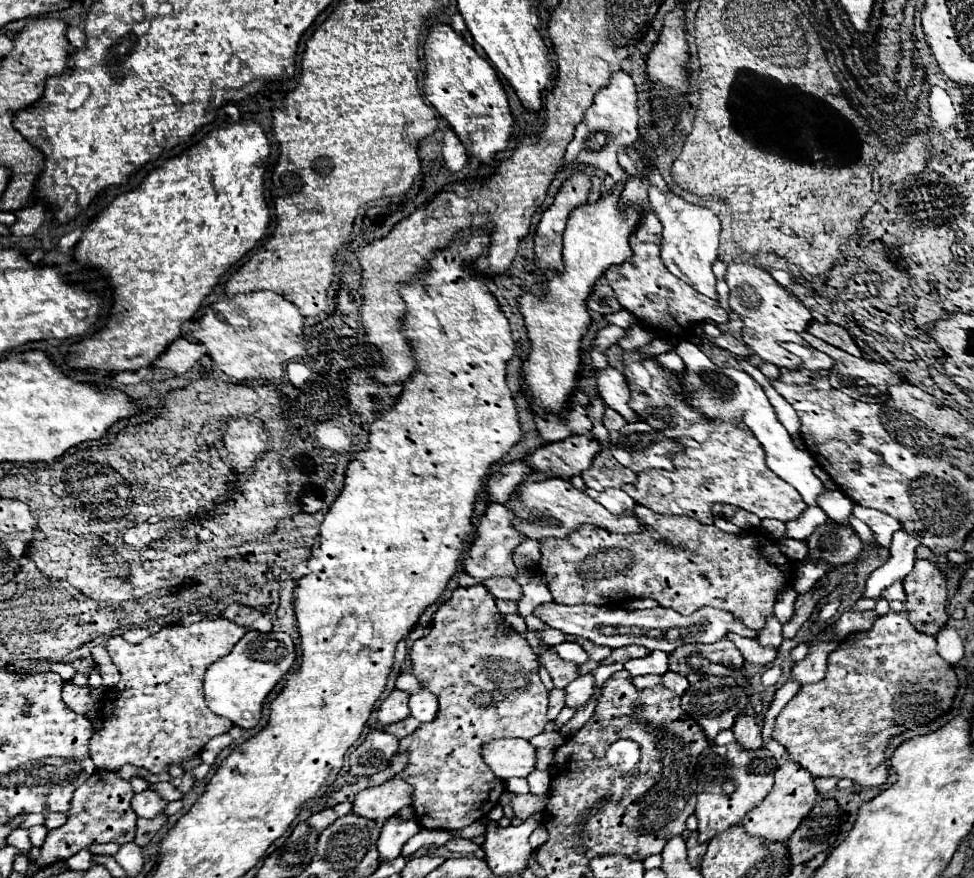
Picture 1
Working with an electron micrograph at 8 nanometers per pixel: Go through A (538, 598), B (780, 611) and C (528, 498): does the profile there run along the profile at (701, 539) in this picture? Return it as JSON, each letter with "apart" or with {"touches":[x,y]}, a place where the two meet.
{"A":{"touches":[546,584]},"B":{"touches":[777,597]},"C":{"touches":[599,527]}}

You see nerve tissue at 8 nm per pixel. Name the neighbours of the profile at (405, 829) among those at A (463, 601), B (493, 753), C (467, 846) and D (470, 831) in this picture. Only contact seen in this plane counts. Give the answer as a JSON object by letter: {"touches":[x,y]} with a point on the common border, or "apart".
{"A":{"touches":[419,823]},"B":"apart","C":"apart","D":"apart"}

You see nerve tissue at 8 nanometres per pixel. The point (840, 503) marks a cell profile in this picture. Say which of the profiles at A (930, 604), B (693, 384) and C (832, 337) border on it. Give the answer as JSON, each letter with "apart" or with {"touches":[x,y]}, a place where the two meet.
{"A":"apart","B":{"touches":[818,495]},"C":"apart"}

